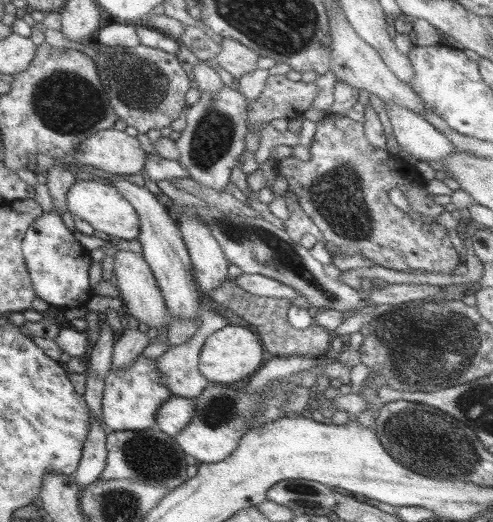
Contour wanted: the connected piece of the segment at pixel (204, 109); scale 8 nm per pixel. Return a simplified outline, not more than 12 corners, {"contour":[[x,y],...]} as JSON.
{"contour":[[235,85],[202,93],[175,144],[196,183],[224,191],[245,151]]}

